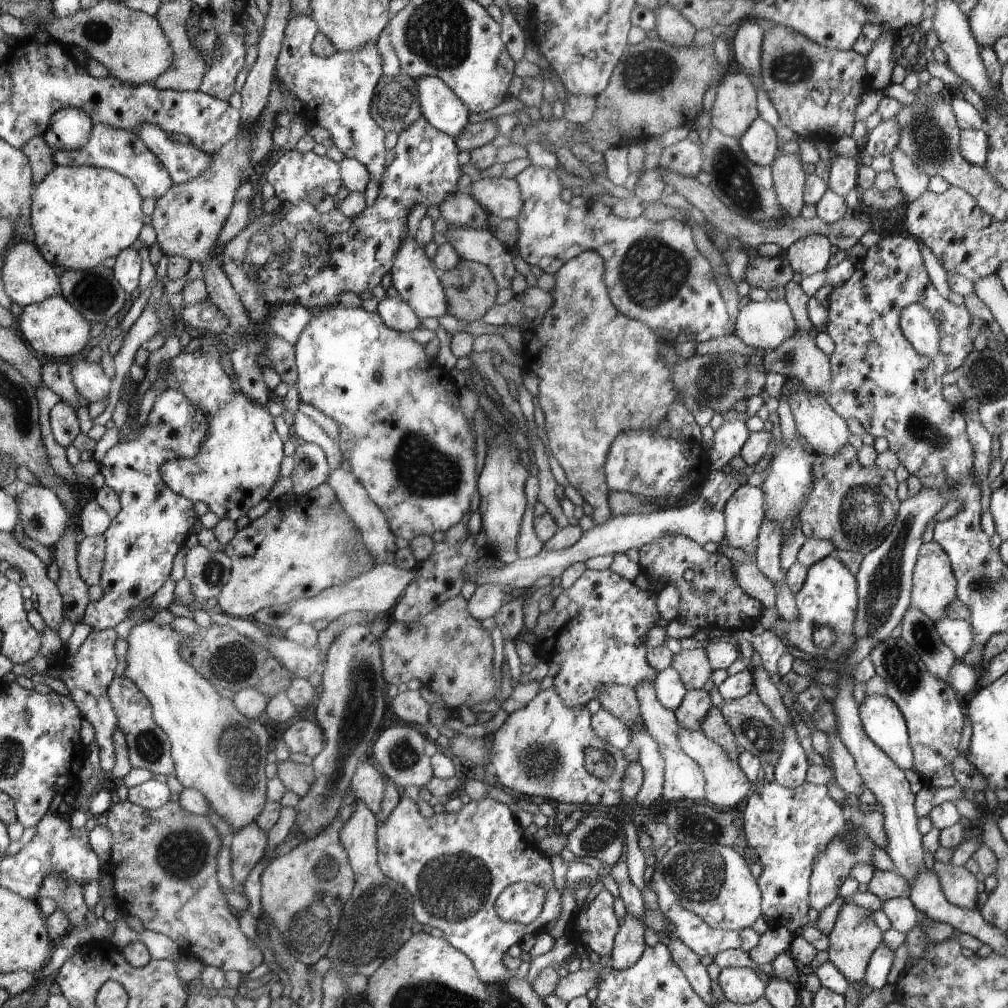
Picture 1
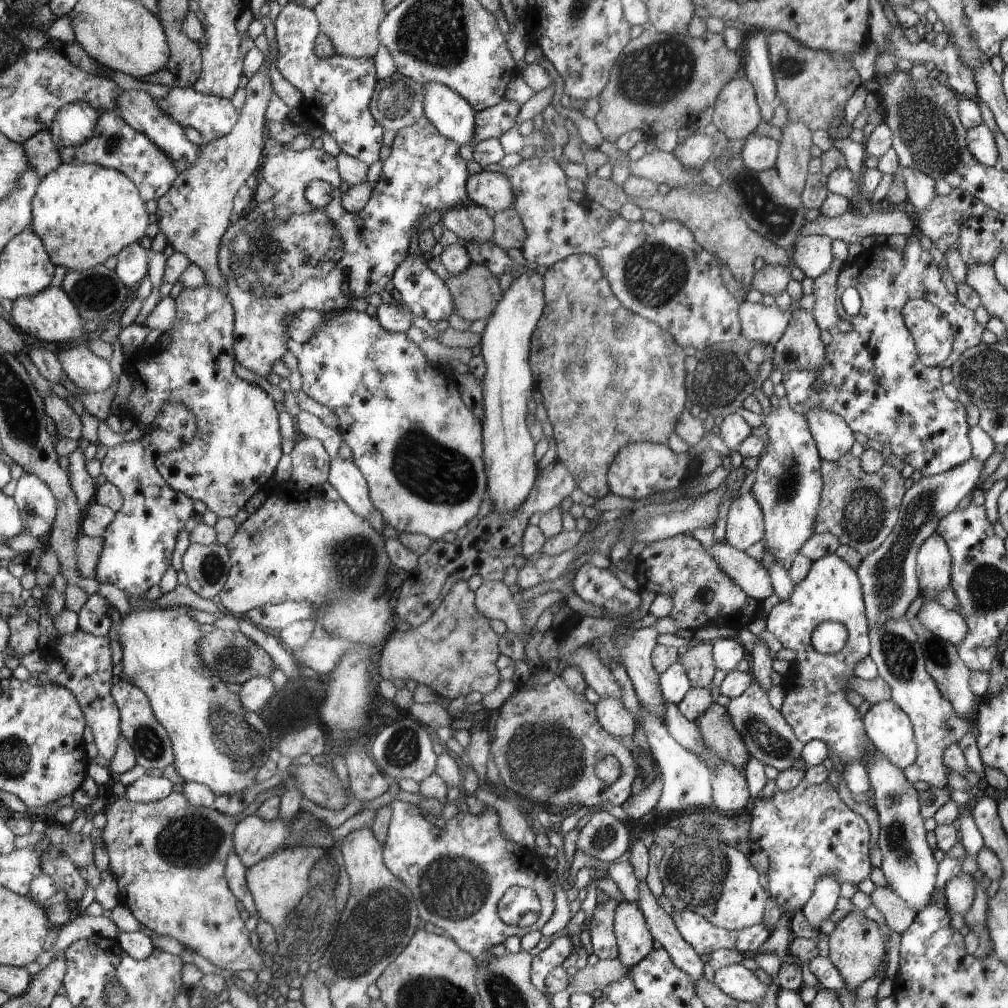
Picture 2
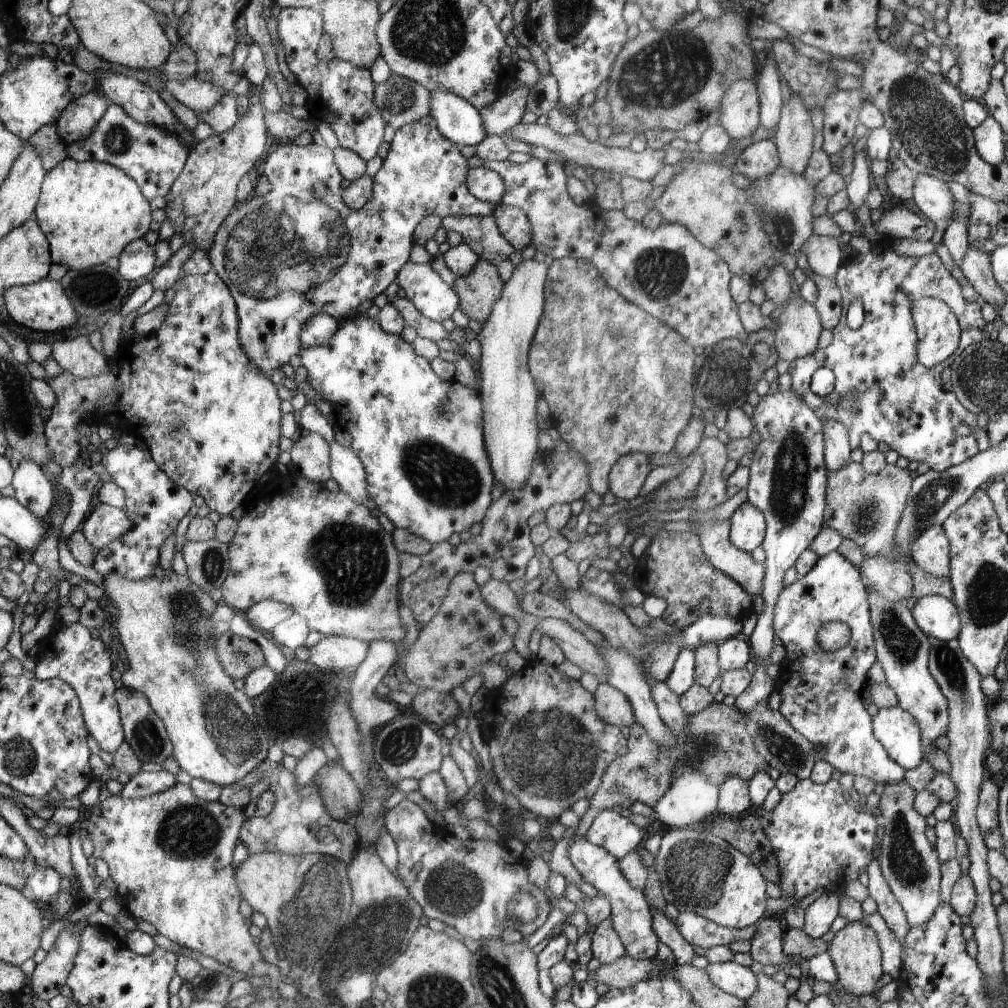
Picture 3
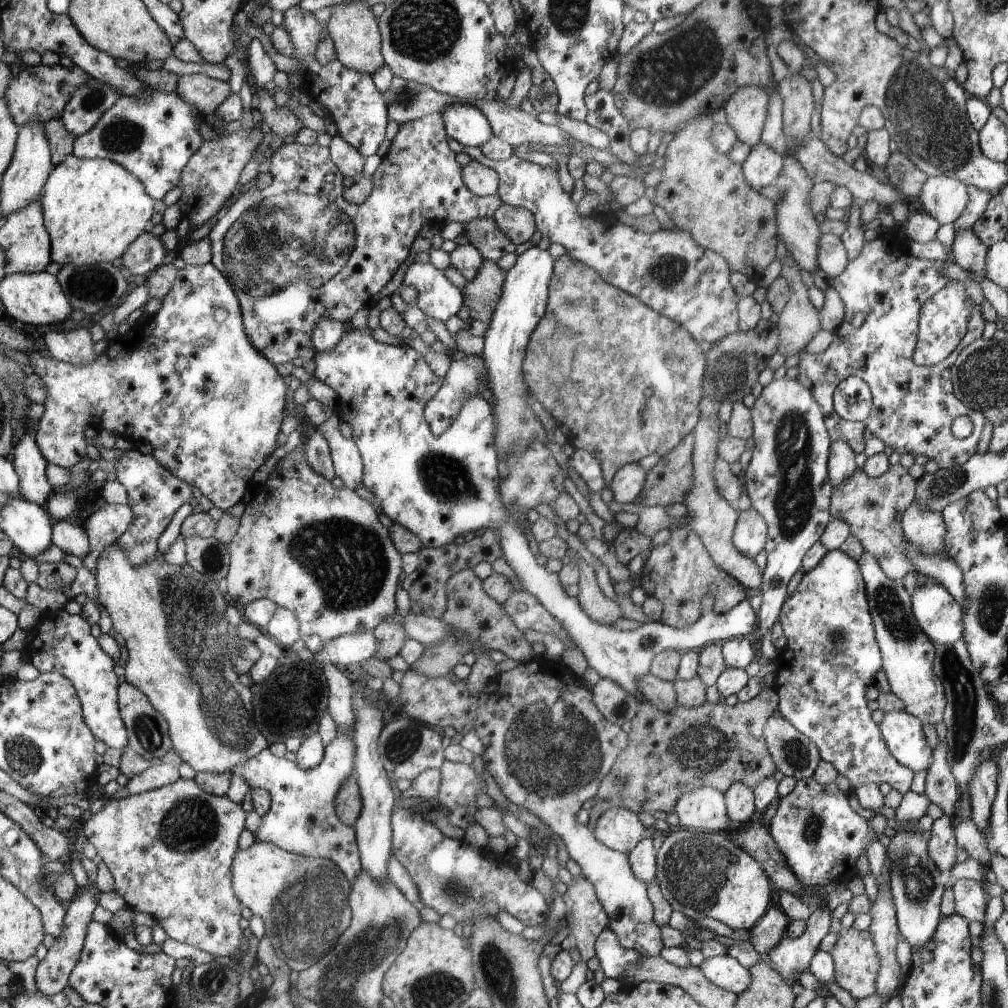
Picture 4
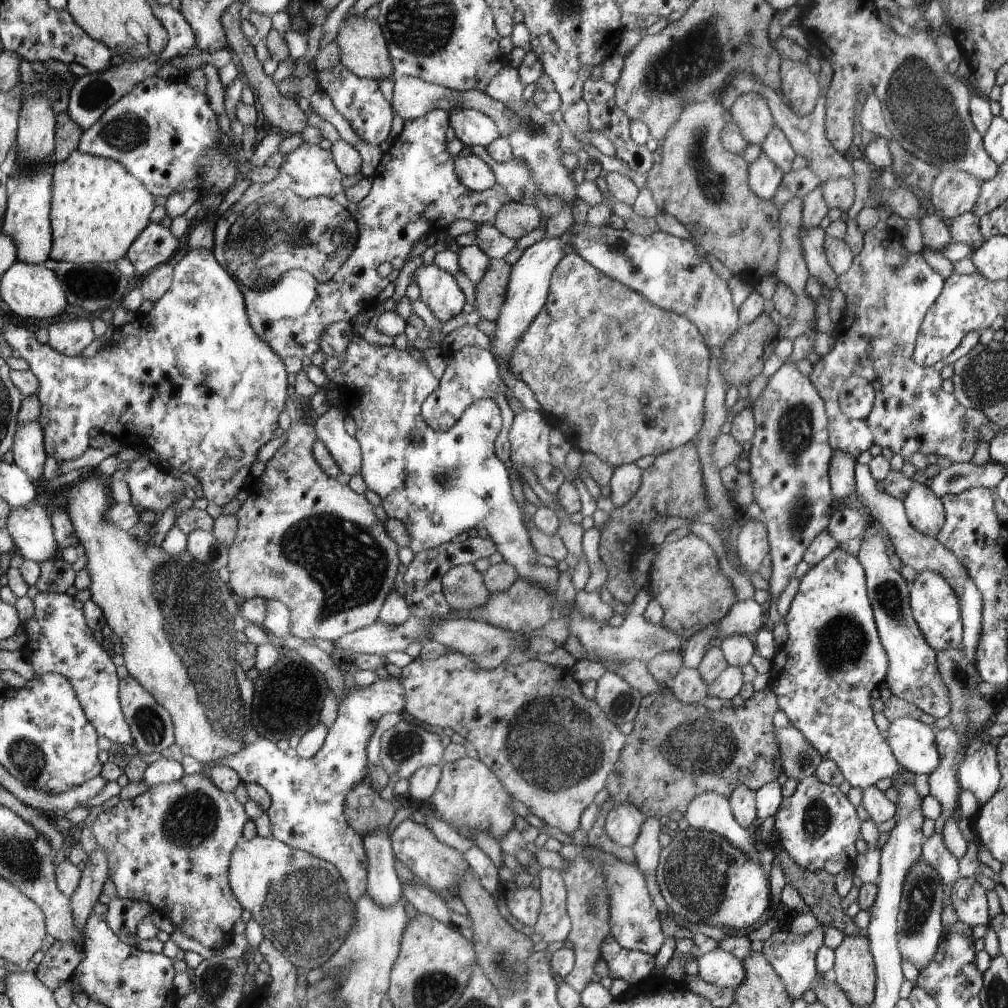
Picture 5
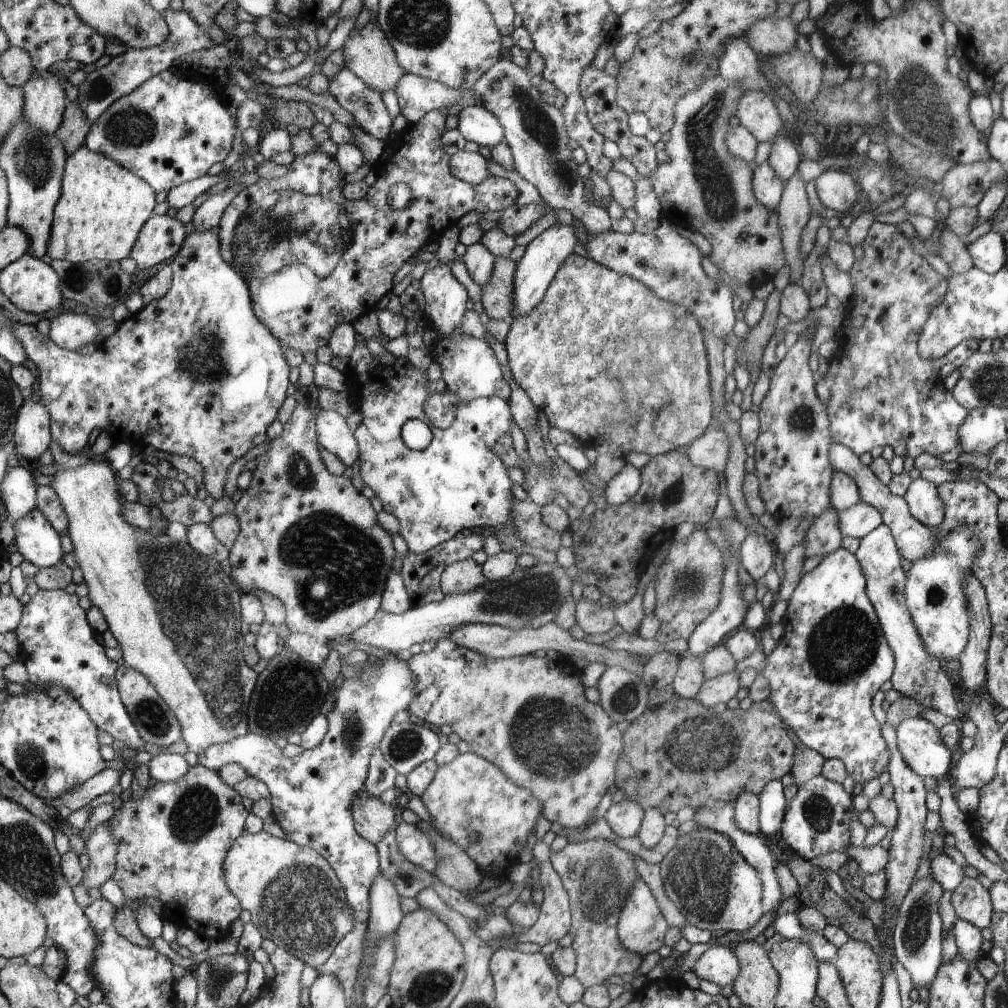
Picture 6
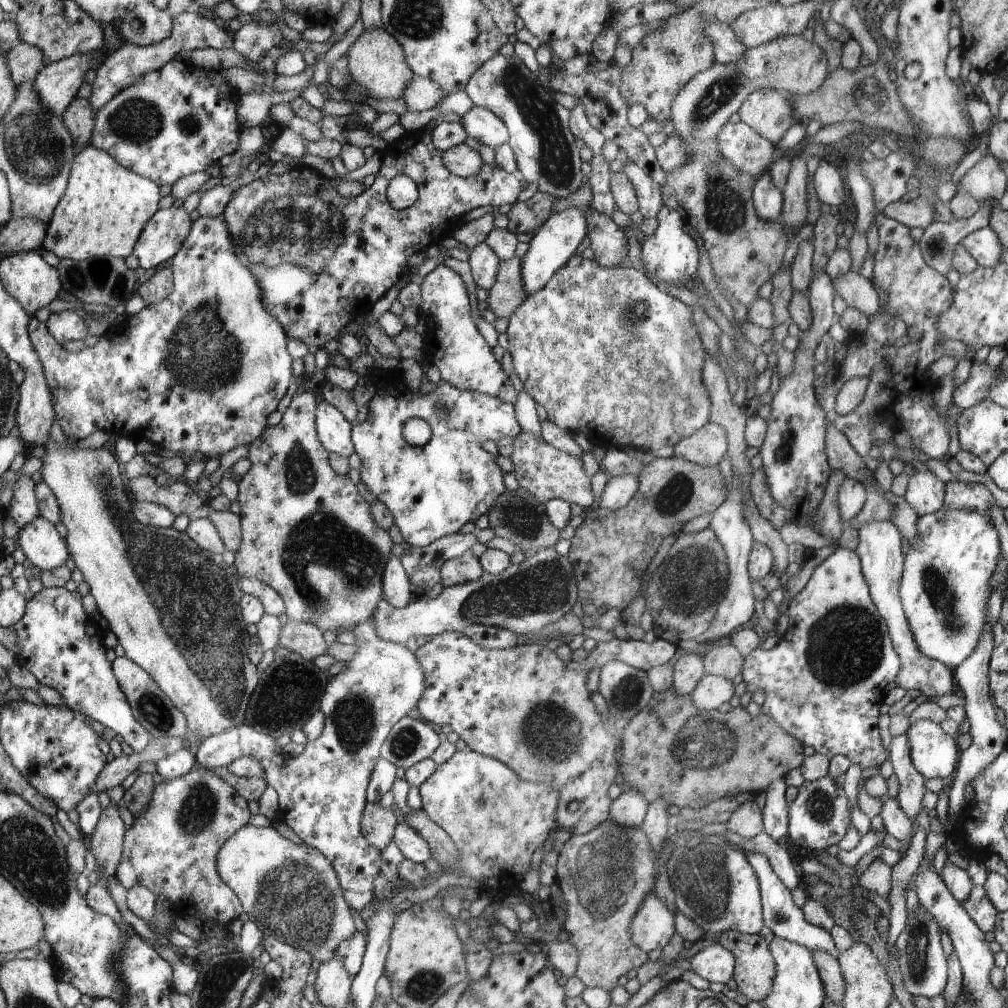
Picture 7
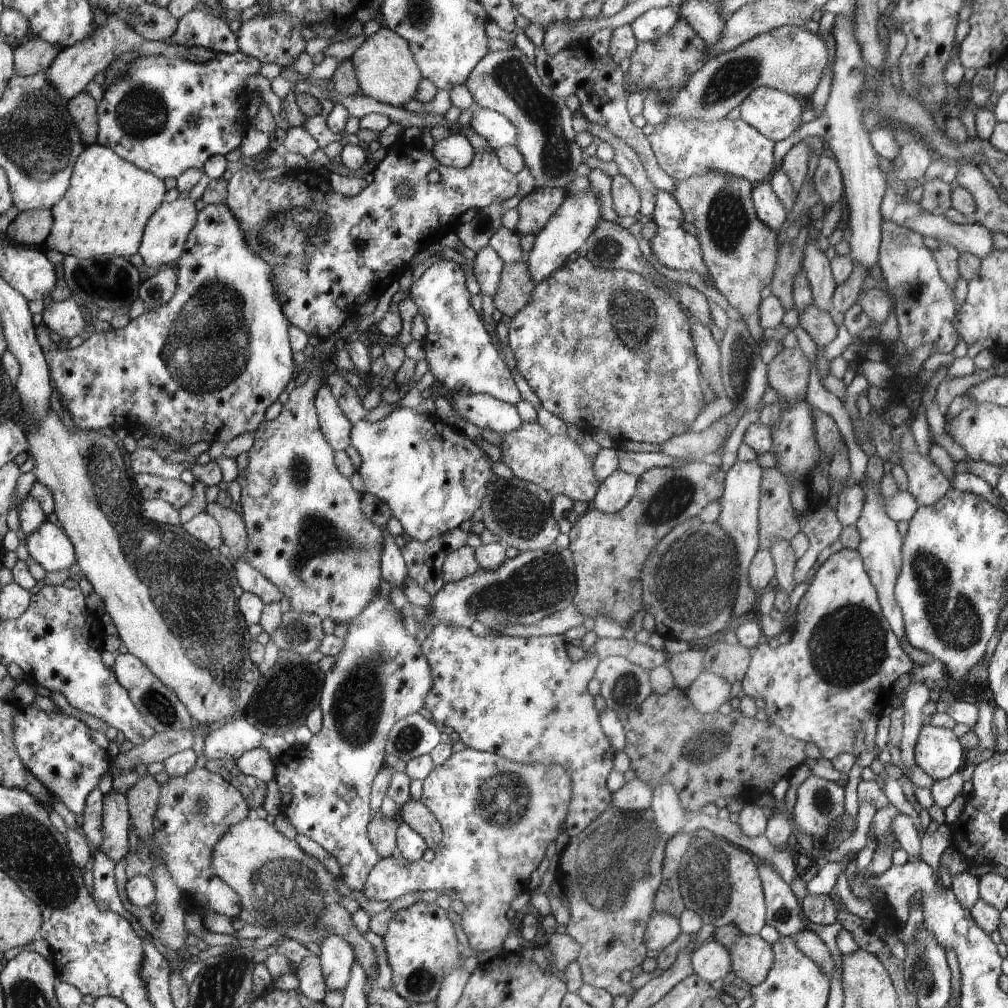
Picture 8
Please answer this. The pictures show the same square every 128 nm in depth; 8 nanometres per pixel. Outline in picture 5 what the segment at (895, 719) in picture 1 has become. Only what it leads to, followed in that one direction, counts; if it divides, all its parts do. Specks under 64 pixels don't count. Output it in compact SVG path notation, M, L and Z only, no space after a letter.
M898 718L891 722L886 738L904 771L930 775L942 761L936 733L931 725L915 718Z

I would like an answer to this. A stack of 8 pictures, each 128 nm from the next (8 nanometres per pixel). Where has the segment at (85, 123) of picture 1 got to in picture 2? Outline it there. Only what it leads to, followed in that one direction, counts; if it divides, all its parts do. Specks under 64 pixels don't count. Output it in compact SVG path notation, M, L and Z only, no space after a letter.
M86 102L67 104L55 116L48 132L60 150L81 145L92 138L100 114Z

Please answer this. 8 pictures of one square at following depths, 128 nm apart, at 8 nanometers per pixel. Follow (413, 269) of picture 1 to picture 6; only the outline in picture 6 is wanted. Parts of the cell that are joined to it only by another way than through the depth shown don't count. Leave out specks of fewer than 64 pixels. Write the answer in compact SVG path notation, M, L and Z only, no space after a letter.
M447 264L436 265L426 270L420 280L420 290L425 296L424 317L438 330L439 339L432 346L432 358L441 366L441 379L446 382L446 392L433 394L424 403L427 424L437 429L448 429L455 421L458 406L478 397L500 397L508 400L510 386L502 376L500 364L494 351L482 340L465 335L461 322L466 314L468 294L466 288L456 280Z

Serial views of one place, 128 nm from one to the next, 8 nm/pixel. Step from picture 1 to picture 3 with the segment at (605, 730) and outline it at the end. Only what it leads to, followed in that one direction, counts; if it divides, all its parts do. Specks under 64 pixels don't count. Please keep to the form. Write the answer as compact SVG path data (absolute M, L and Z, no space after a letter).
M600 683L593 692L598 715L608 724L630 728L634 723L632 705L626 695L608 683Z

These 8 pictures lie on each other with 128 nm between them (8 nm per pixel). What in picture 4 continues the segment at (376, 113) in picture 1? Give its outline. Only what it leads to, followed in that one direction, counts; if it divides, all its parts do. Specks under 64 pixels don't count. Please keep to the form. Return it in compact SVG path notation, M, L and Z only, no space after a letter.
M394 77L388 90L383 92L383 99L387 104L387 113L389 120L394 120L397 124L413 121L432 113L442 113L443 110L452 103L468 103L478 107L488 116L488 120L494 127L494 134L501 138L514 148L522 143L540 144L546 147L562 144L569 136L558 128L558 125L547 125L538 121L536 116L525 113L518 107L510 108L502 100L494 99L492 101L461 101L453 96L436 92L426 85L416 81L407 81L400 77Z

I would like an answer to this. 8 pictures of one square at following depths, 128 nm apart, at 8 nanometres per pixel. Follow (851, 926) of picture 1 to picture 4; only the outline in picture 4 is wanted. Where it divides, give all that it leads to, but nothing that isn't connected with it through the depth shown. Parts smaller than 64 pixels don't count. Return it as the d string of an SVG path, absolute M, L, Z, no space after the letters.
M852 926L838 935L837 941L829 952L835 964L835 982L844 988L844 990L848 990L855 1000L860 1000L860 998L866 998L874 994L874 992L878 991L876 980L878 980L878 974L881 970L881 960L880 956L878 956L875 941L873 940L873 934L869 931L868 927L857 929Z

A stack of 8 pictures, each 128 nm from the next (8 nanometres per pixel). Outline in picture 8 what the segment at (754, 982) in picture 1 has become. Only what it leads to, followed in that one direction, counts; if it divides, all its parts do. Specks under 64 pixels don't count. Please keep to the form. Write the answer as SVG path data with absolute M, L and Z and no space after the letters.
M710 938L691 954L691 968L710 984L732 972L731 953L724 945Z

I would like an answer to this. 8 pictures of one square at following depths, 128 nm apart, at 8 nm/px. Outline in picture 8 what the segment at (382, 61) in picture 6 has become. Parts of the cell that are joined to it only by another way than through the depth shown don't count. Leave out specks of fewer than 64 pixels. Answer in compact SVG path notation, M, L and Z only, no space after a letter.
M380 27L372 36L367 37L350 60L364 95L386 104L404 107L406 102L415 98L419 84L424 79L409 42L388 27Z

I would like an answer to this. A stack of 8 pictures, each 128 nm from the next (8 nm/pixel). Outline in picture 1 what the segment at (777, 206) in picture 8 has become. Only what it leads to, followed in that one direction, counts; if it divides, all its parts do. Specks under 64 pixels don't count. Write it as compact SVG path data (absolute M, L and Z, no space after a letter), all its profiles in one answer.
M756 118L738 142L754 164L771 166L780 151L778 138L773 125L763 118Z

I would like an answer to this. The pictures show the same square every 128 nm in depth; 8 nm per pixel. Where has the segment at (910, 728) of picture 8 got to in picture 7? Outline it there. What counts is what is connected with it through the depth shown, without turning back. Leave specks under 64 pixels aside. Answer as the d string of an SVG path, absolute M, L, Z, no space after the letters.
M907 732L898 737L892 737L890 746L893 773L898 778L898 795L895 799L899 802L900 808L904 814L914 821L911 832L915 833L918 825L916 816L924 808L923 798L927 793L925 787L925 778L916 770L910 758L910 745Z

